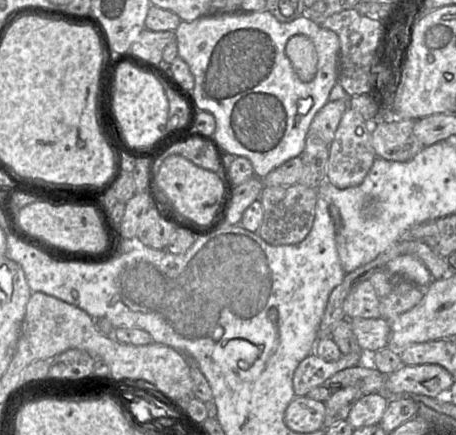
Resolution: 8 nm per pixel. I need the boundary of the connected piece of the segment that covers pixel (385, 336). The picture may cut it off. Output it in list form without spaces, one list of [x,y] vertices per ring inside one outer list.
[[[384,318],[349,319],[361,349],[378,351],[389,346],[390,322]]]

